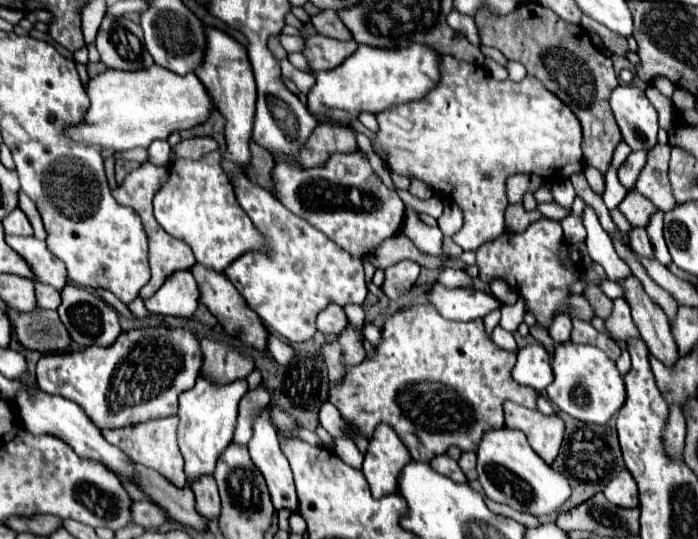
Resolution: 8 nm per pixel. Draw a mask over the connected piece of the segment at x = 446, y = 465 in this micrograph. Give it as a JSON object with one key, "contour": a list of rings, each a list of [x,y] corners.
{"contour":[[[438,455],[438,459],[432,459],[430,465],[432,465],[438,473],[446,475],[448,479],[452,479],[452,481],[456,481],[456,483],[468,483],[468,479],[466,479],[466,475],[460,471],[458,463],[456,463],[454,459],[450,459],[448,455]]]}

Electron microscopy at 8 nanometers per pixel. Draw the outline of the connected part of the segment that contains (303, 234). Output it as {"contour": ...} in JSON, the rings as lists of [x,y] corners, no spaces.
{"contour":[[[222,157],[222,169],[234,187],[240,207],[246,211],[246,215],[252,219],[252,223],[260,229],[260,233],[264,233],[268,237],[268,245],[270,245],[270,253],[250,251],[250,253],[238,257],[224,269],[224,275],[232,281],[232,285],[238,289],[238,293],[244,297],[246,305],[264,321],[266,327],[274,329],[278,335],[282,335],[290,343],[304,343],[316,333],[316,315],[328,303],[336,303],[340,307],[348,305],[348,303],[356,303],[356,305],[364,303],[368,289],[366,289],[366,281],[364,281],[362,259],[352,259],[352,255],[348,255],[346,251],[340,251],[340,247],[336,247],[336,243],[332,243],[326,235],[322,235],[308,221],[290,213],[282,203],[276,203],[276,199],[272,199],[270,191],[266,191],[260,185],[254,185],[234,163],[226,161],[224,157]]]}

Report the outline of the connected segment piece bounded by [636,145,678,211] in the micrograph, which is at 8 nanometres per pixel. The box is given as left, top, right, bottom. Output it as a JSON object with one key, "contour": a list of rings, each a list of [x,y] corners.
{"contour":[[[656,145],[648,153],[648,163],[636,183],[636,189],[646,195],[660,211],[672,211],[678,205],[668,179],[668,161],[670,145]]]}

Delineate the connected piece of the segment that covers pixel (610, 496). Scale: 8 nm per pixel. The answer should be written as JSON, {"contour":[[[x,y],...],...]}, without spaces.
{"contour":[[[628,469],[620,471],[606,487],[604,495],[610,503],[616,503],[618,507],[636,507],[638,505],[638,485]]]}

